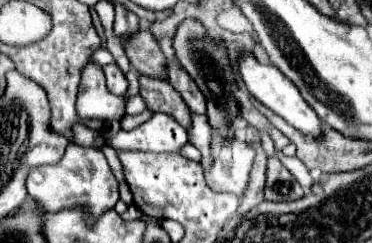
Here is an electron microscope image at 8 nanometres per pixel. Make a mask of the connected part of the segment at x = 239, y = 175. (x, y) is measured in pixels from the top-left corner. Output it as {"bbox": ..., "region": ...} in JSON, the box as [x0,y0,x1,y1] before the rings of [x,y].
{"bbox":[206,133,254,195],"region":[[[220,133],[212,135],[212,157],[214,165],[206,175],[206,183],[216,193],[244,195],[248,187],[248,175],[254,161],[254,151],[240,139],[224,141]]]}

